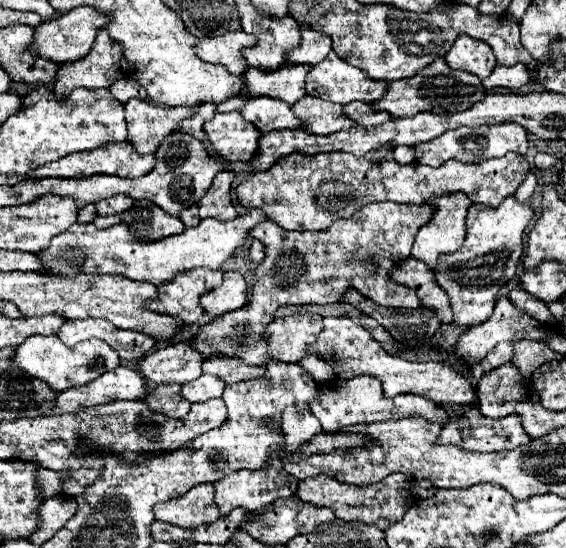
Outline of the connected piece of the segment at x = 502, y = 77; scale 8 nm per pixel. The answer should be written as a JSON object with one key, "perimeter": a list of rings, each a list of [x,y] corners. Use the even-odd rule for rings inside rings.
{"perimeter":[[[498,64],[492,70],[492,76],[488,76],[488,78],[482,80],[482,86],[486,90],[496,88],[496,86],[504,86],[504,88],[510,88],[510,90],[518,90],[528,80],[530,78],[528,78],[528,72],[524,70],[524,64],[514,64],[514,66],[508,66],[508,68],[504,68],[502,64]]]}

